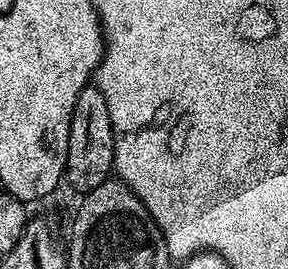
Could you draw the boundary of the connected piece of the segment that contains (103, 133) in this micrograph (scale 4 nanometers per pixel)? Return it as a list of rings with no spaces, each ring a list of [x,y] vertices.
[[[90,83],[83,91],[79,91],[79,99],[75,101],[75,111],[71,115],[64,180],[67,185],[69,181],[71,188],[78,189],[78,194],[90,193],[92,189],[99,187],[99,183],[110,180],[114,172],[114,159],[115,131],[111,127],[111,114],[107,111],[107,99],[96,84]]]

